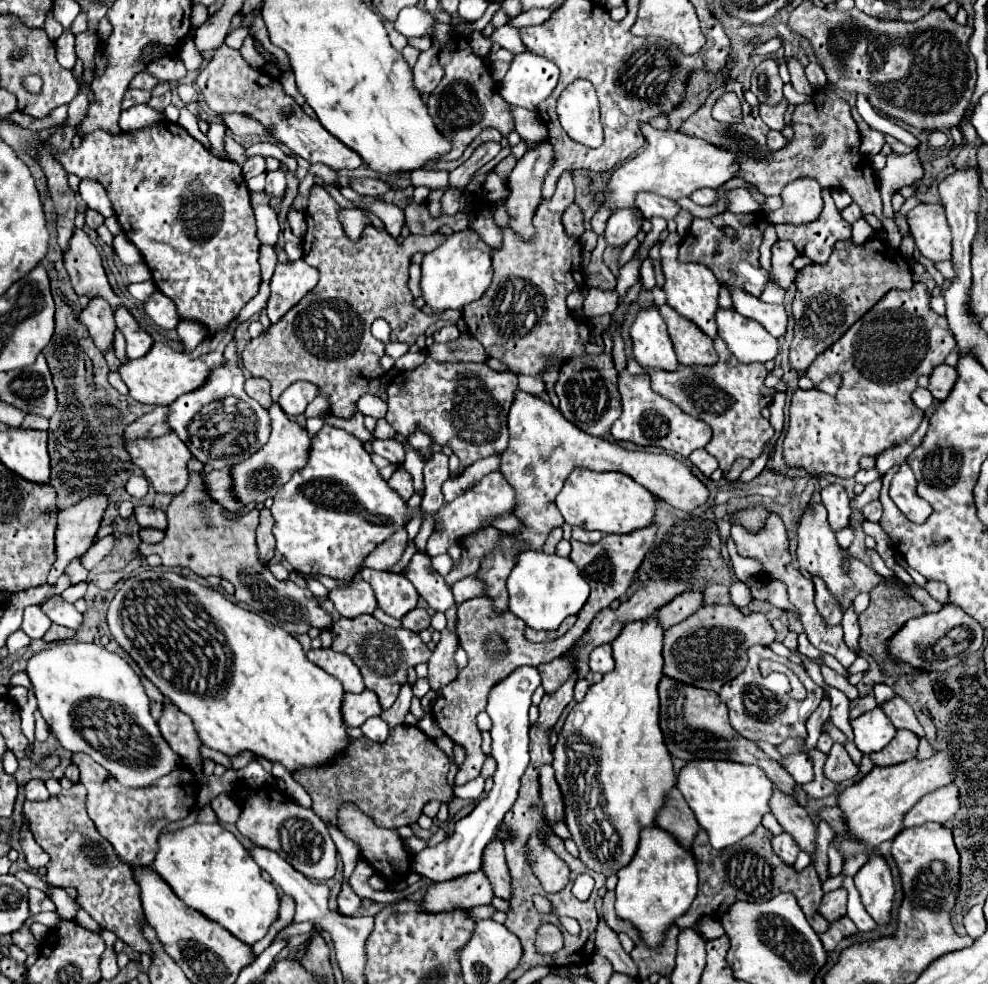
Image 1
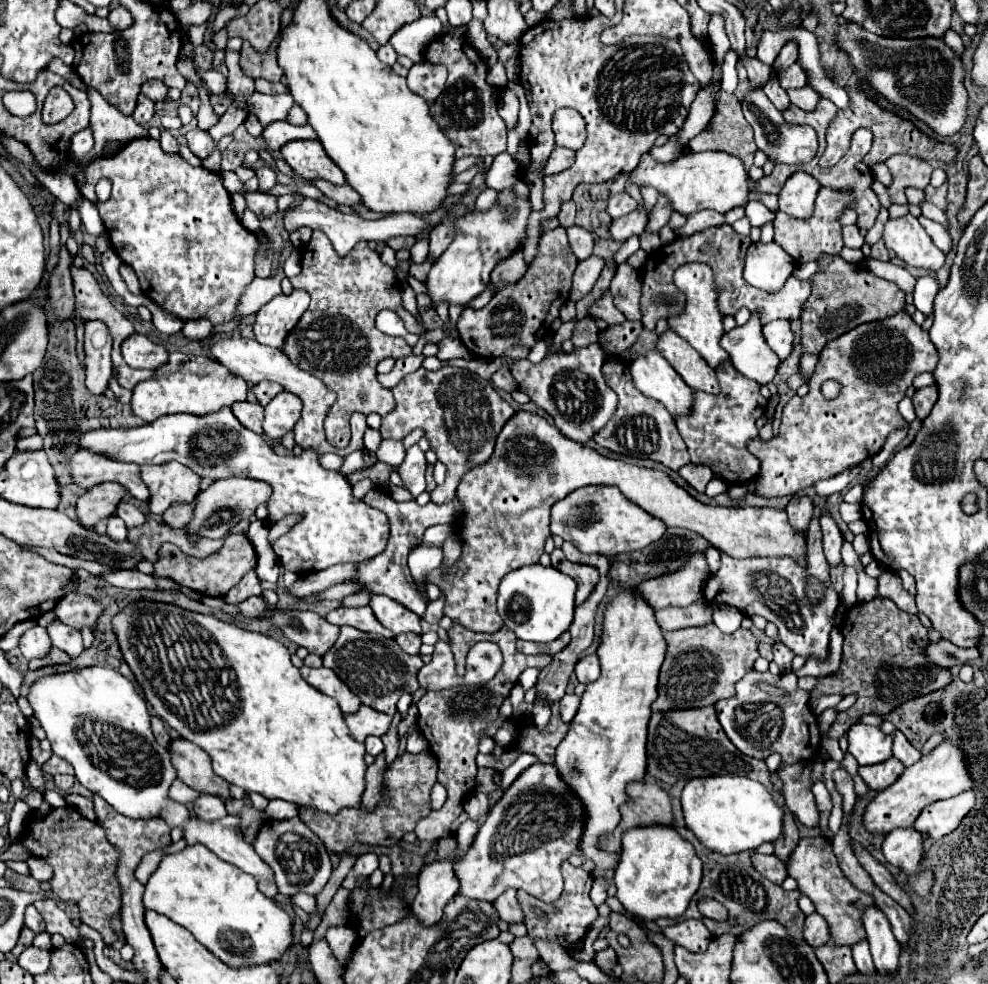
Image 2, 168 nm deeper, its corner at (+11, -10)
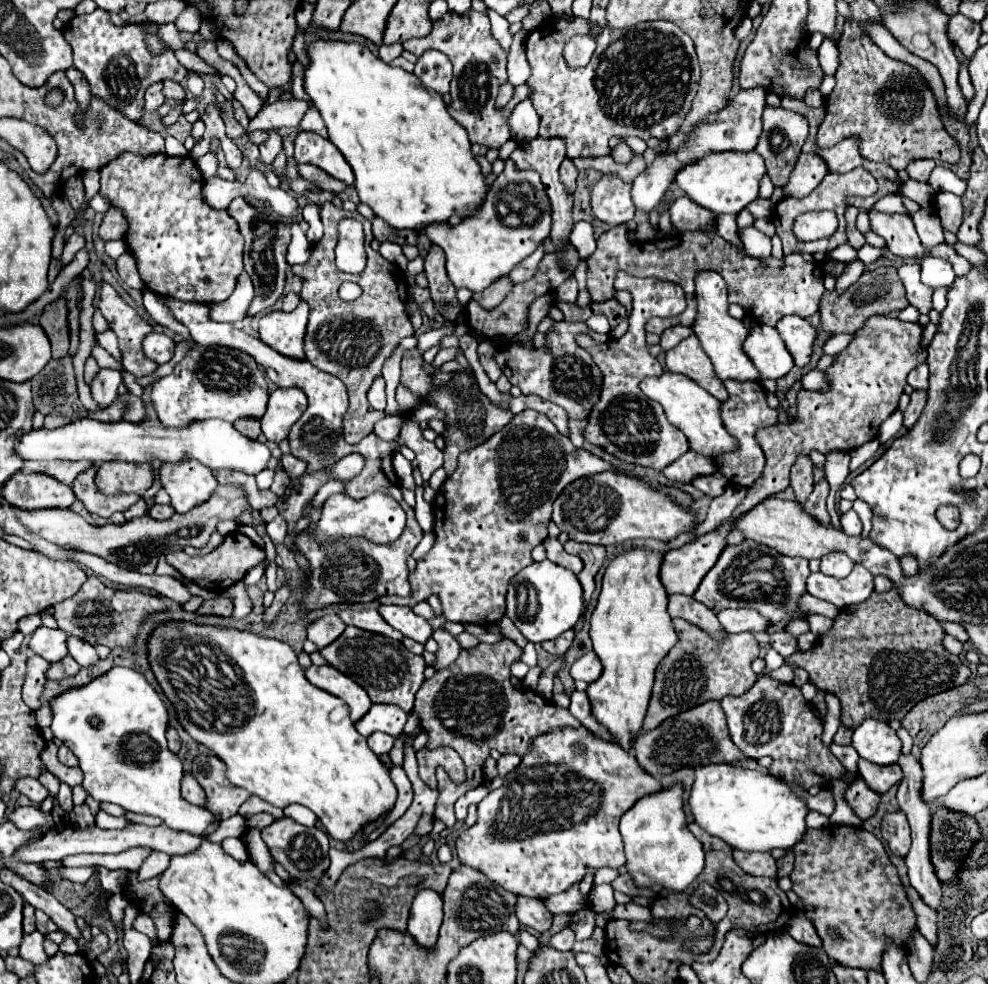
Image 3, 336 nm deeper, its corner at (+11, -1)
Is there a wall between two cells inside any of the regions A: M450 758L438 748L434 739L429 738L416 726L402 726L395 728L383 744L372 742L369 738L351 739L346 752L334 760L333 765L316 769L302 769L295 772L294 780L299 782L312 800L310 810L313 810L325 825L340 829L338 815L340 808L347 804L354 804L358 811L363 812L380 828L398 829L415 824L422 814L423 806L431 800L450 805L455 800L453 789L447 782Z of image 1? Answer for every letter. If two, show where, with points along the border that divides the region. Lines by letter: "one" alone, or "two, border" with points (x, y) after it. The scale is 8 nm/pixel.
A: one

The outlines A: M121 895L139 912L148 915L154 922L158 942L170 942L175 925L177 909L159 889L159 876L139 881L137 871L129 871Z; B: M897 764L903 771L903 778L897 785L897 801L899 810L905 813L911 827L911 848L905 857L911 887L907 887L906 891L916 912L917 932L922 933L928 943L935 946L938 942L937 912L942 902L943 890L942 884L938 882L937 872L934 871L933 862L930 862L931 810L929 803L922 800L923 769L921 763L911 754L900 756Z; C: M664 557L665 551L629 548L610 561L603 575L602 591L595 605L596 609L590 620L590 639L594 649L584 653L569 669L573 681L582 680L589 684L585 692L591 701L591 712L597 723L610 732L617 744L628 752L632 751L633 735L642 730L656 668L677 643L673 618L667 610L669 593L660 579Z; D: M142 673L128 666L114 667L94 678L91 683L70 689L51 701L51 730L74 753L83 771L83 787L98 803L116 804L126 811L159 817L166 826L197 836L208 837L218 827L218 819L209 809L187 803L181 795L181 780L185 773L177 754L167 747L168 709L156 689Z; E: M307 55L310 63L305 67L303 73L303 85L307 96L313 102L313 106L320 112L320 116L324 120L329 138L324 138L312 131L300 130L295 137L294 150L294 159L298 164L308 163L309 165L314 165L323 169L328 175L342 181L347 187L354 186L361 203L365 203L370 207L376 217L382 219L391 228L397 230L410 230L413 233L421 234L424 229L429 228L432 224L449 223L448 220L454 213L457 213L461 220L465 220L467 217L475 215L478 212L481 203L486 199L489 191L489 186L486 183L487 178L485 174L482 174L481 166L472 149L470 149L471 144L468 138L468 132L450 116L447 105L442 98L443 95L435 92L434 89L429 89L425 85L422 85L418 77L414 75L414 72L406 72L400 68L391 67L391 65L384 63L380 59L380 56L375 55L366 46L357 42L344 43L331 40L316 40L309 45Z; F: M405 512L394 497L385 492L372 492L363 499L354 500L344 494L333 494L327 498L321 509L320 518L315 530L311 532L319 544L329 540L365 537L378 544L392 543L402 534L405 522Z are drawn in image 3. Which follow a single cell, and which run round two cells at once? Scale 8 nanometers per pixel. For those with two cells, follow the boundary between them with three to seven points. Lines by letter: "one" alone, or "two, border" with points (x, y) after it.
A: one
B: two, border (910, 887), (914, 889), (927, 906), (936, 912)
C: two, border (593, 650), (602, 665), (602, 669), (599, 676), (589, 684)
D: one
E: two, border (329, 137), (329, 140), (349, 165), (354, 175), (353, 185)
F: one

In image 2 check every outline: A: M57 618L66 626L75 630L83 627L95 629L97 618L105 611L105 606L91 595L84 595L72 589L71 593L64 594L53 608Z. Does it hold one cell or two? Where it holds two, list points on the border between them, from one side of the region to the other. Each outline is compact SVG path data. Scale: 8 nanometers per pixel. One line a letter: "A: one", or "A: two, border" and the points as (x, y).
A: one

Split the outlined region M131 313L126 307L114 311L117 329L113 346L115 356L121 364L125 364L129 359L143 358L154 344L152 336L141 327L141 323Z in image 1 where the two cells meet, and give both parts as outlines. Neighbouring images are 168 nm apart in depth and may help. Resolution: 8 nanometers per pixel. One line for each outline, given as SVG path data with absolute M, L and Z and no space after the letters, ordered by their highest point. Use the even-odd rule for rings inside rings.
M120 307L114 311L114 318L117 329L125 336L127 356L139 359L151 350L154 340L131 313L126 307Z
M116 329L114 334L114 350L115 350L115 356L119 358L121 364L125 364L129 361L129 356L127 356L126 352L126 340L123 333L119 331L119 329Z

